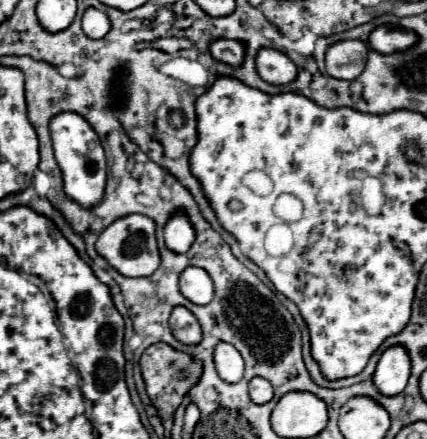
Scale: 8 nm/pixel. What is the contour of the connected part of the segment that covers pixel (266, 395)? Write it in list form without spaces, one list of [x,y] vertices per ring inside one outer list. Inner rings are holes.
[[[254,377],[250,383],[248,383],[248,391],[250,391],[250,399],[258,405],[262,403],[268,403],[272,399],[272,385],[262,379],[262,377]]]

